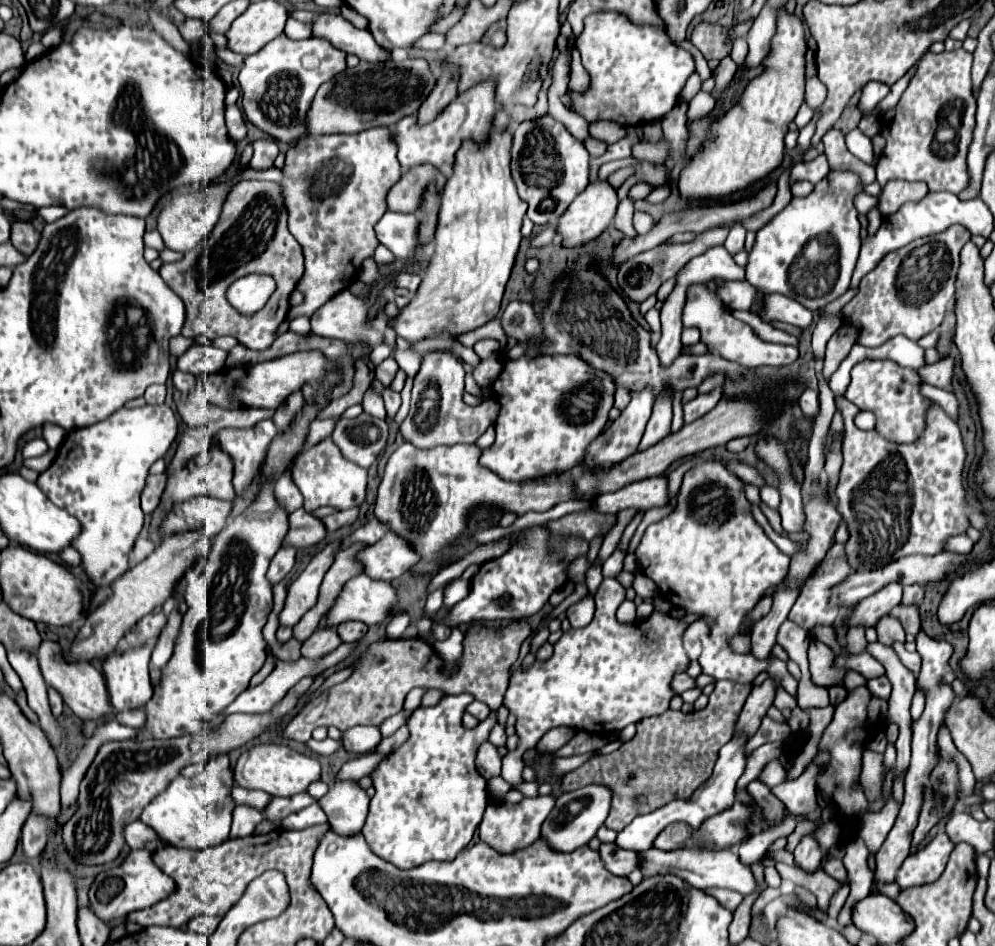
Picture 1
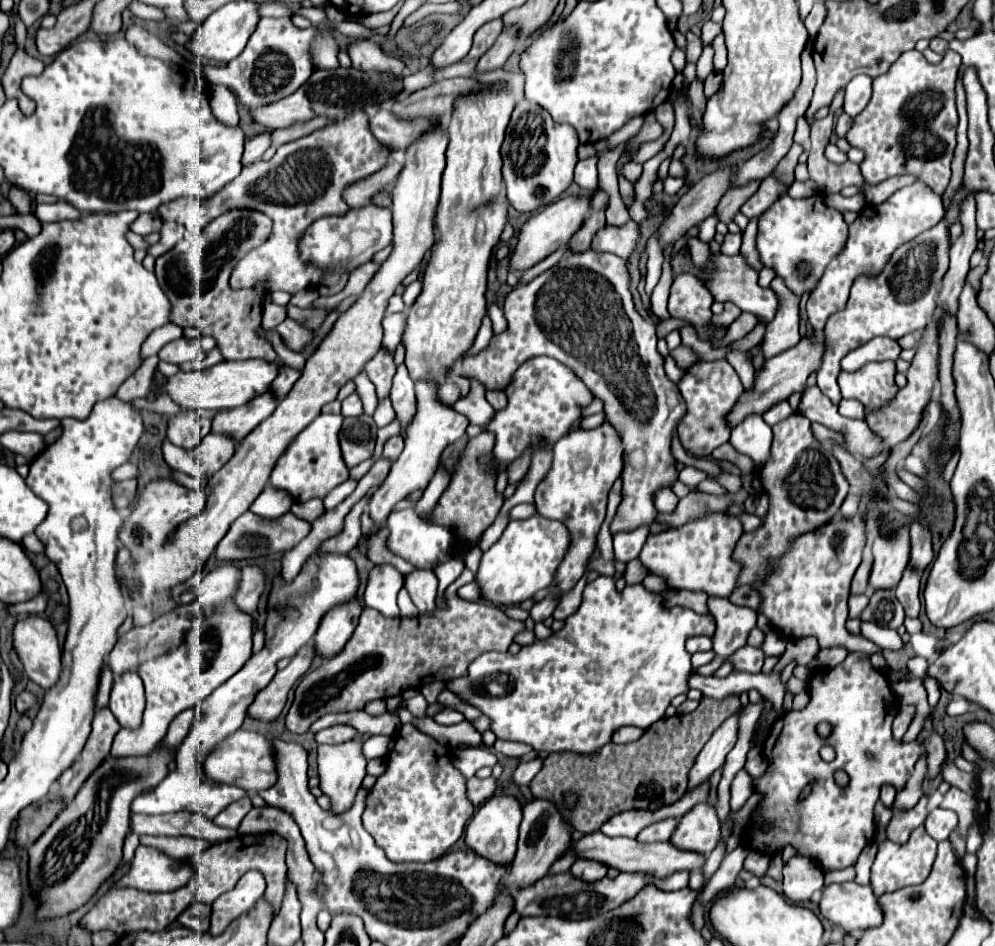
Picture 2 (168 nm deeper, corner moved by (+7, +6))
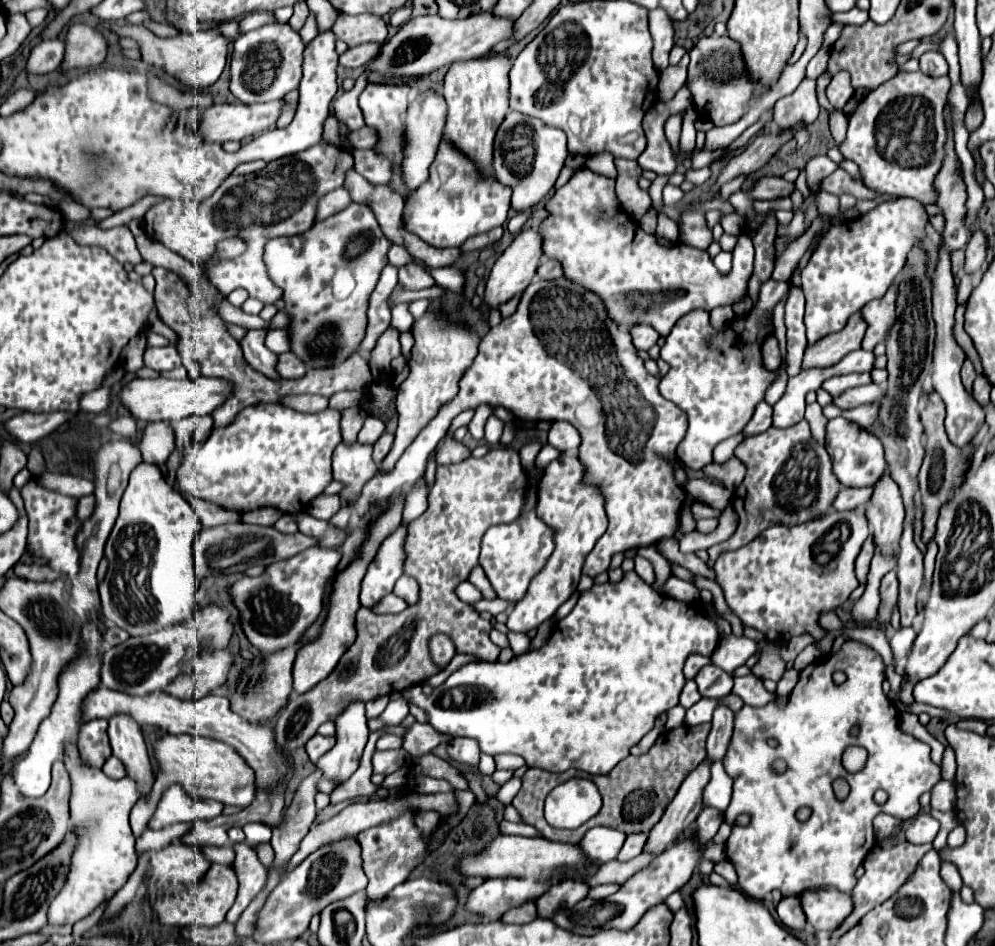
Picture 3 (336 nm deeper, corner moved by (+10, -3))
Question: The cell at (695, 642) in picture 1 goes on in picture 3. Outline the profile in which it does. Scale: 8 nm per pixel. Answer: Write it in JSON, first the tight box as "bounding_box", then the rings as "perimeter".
{"bounding_box":[684,654,710,678],"perimeter":[[[690,654],[688,660],[686,660],[686,664],[684,664],[684,676],[686,676],[686,678],[694,678],[696,672],[698,672],[702,666],[706,666],[708,662],[710,662],[710,658],[706,658],[706,656],[702,656],[702,654]]]}

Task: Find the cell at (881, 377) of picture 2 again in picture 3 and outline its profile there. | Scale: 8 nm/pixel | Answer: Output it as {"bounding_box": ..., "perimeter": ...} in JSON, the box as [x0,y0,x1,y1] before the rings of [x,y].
{"bounding_box":[822,372,872,396],"perimeter":[[[864,372],[864,374],[848,374],[848,376],[840,376],[840,378],[830,378],[828,382],[824,382],[822,388],[828,390],[830,394],[834,394],[834,396],[840,396],[848,388],[864,386],[864,384],[870,384],[870,382],[872,382],[870,372]]]}

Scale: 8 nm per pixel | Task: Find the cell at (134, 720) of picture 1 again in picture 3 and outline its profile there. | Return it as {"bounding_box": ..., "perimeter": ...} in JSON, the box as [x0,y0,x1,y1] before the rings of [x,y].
{"bounding_box":[78,718,112,768],"perimeter":[[[104,718],[88,720],[80,728],[78,750],[80,750],[80,758],[82,758],[82,762],[86,766],[102,768],[102,764],[106,762],[106,758],[112,754],[110,744],[108,744],[106,728],[108,728],[108,722]]]}

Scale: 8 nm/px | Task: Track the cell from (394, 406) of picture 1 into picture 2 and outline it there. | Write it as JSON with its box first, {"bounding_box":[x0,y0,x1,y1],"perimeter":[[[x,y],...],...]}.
{"bounding_box":[365,349,395,399],"perimeter":[[[379,349],[379,353],[367,361],[365,373],[369,375],[371,383],[377,389],[377,397],[383,399],[391,391],[391,381],[395,375],[395,363],[393,363],[393,353],[387,353],[387,349]]]}

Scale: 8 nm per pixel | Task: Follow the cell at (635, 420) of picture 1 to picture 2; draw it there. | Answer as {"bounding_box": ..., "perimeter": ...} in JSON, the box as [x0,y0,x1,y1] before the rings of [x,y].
{"bounding_box":[535,423,623,597],"perimeter":[[[603,423],[591,431],[573,429],[553,445],[551,473],[547,473],[547,477],[539,481],[539,489],[535,489],[537,513],[563,523],[571,537],[571,545],[567,547],[567,553],[555,571],[555,581],[549,585],[549,595],[553,597],[563,595],[575,587],[575,583],[585,573],[585,565],[595,553],[597,533],[605,521],[607,495],[623,469],[621,455],[623,447],[619,433],[609,423]]]}

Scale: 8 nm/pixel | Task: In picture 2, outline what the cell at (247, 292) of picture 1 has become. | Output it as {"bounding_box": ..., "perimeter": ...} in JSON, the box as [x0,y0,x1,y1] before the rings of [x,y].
{"bounding_box":[157,111,387,295],"perimeter":[[[357,111],[343,123],[329,125],[307,137],[281,145],[271,161],[245,165],[239,177],[235,177],[205,203],[195,203],[195,199],[181,197],[169,201],[167,205],[159,205],[157,213],[161,219],[175,221],[193,233],[201,233],[203,227],[207,227],[227,209],[247,207],[267,213],[267,217],[271,217],[273,221],[271,237],[263,245],[249,251],[249,255],[245,255],[235,265],[229,283],[233,289],[251,289],[261,285],[265,291],[287,291],[293,295],[301,289],[317,287],[323,277],[319,269],[315,269],[313,265],[303,265],[303,261],[299,259],[297,243],[303,235],[303,229],[325,215],[347,213],[349,207],[341,199],[341,191],[385,165],[387,151],[371,135],[367,127],[367,113]]]}

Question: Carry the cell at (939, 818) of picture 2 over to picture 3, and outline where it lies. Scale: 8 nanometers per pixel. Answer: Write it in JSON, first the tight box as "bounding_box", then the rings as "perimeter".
{"bounding_box":[906,814,940,844],"perimeter":[[[918,814],[914,820],[910,820],[906,840],[914,842],[914,844],[932,842],[936,838],[938,830],[940,830],[940,822],[936,818],[932,818],[930,814]]]}

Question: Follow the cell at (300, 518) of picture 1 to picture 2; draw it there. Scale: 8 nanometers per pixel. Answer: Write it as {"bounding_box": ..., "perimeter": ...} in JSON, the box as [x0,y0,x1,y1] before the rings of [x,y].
{"bounding_box":[215,511,311,561],"perimeter":[[[247,511],[231,525],[231,529],[227,531],[227,537],[223,537],[223,541],[219,541],[219,545],[215,549],[215,559],[219,559],[219,561],[241,561],[241,559],[253,559],[253,557],[289,551],[303,537],[307,537],[309,531],[311,531],[311,525],[307,521],[295,517],[293,513],[285,513],[277,519],[265,519],[265,517],[259,517],[251,511]]]}

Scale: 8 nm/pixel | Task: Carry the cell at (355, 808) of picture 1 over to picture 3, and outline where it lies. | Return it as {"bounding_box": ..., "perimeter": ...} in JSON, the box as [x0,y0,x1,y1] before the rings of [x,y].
{"bounding_box":[316,704,368,786],"perimeter":[[[354,704],[336,718],[336,746],[326,752],[316,768],[322,772],[322,778],[332,780],[336,786],[344,784],[360,766],[360,758],[368,740],[368,726],[364,704]]]}

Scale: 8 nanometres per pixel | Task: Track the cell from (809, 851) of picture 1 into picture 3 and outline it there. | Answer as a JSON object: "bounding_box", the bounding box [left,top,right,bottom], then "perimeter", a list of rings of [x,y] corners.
{"bounding_box":[776,896,806,930],"perimeter":[[[784,896],[776,908],[780,922],[786,928],[792,930],[802,930],[806,926],[806,914],[800,904],[800,896]]]}

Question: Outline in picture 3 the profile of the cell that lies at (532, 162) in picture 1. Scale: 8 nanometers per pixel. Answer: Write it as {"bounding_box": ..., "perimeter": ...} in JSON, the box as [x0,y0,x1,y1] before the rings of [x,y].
{"bounding_box":[494,112,568,212],"perimeter":[[[510,112],[500,124],[494,142],[494,174],[496,180],[512,190],[512,210],[524,212],[534,208],[554,188],[560,170],[568,158],[566,134],[558,128],[544,126],[536,118],[528,118],[520,112]]]}

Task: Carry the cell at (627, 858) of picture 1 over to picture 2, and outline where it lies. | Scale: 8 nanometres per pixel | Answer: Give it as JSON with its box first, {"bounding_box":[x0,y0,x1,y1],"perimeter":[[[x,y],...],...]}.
{"bounding_box":[569,861,607,881],"perimeter":[[[575,861],[569,869],[573,877],[579,877],[581,881],[599,881],[607,875],[607,867],[597,861]]]}

